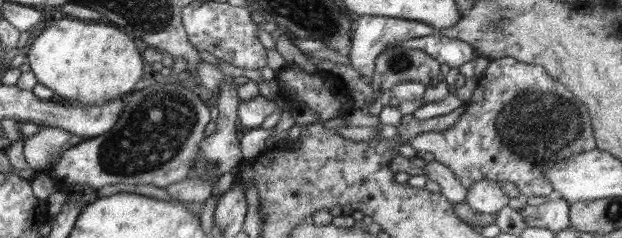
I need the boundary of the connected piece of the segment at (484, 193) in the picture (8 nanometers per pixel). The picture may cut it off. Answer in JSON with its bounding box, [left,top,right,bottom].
[465,179,508,214]

